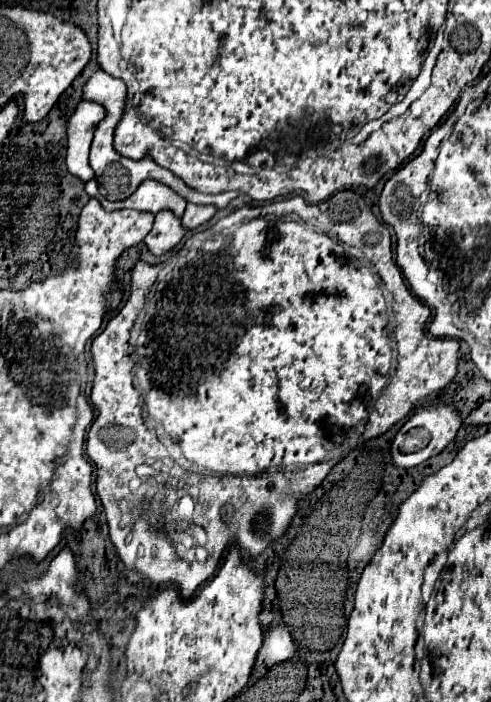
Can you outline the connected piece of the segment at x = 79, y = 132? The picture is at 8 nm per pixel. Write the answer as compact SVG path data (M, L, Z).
M80 101L68 119L66 165L68 171L82 179L84 183L94 179L94 171L88 165L88 151L92 145L96 125L104 119L104 113L106 113L104 107L98 103Z

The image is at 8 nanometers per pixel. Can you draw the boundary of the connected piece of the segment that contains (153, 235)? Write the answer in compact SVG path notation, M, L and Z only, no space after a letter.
M160 211L144 243L148 245L152 255L160 257L164 253L170 253L182 241L182 237L184 237L184 229L180 225L180 219L174 217L170 211Z

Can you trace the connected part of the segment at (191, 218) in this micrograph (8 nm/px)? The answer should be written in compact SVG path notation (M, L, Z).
M190 203L186 207L184 217L182 217L182 225L186 231L194 231L194 229L206 225L214 217L214 213L216 213L216 207L212 207L212 205L204 207L204 205L192 205Z

